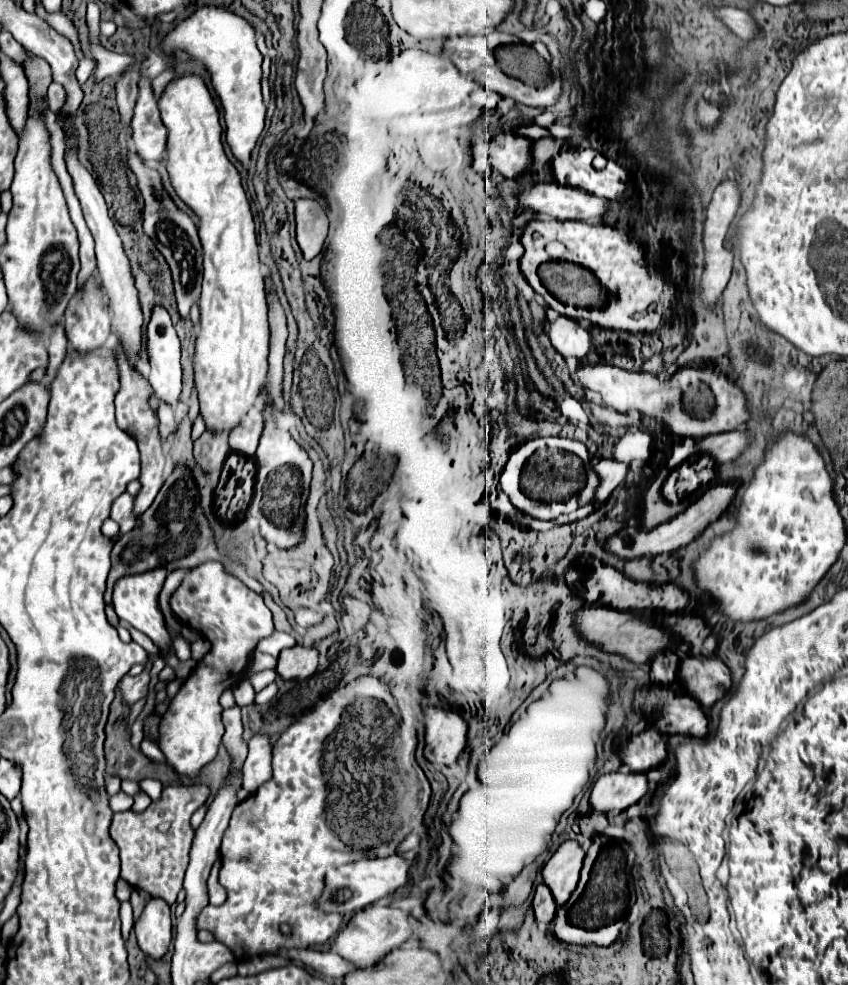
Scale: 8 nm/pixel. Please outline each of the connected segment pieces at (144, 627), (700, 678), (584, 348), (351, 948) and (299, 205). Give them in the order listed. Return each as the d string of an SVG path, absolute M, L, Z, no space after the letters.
M158 569L158 571L146 571L142 575L130 575L130 577L122 577L116 587L114 587L114 609L116 615L124 621L128 621L132 627L136 627L138 631L142 631L144 635L148 635L152 639L152 643L158 647L160 657L166 657L168 653L172 653L172 637L164 625L164 617L158 609L158 593L164 585L166 579L166 569Z
M684 657L678 681L704 709L722 699L732 685L730 669L718 657Z
M562 319L560 321L544 321L544 333L550 337L554 349L562 355L562 357L574 357L574 359L584 359L592 347L590 341L590 333L588 329L584 329L582 325L578 325L576 321L570 319Z
M370 905L358 911L344 929L334 937L334 953L338 953L342 959L350 961L354 969L362 969L368 965L374 965L378 959L382 959L386 953L390 953L396 945L408 941L414 937L414 929L408 923L408 913L394 909L394 907L382 907L382 905Z
M298 199L294 201L294 217L296 217L296 241L302 249L304 259L310 261L320 253L328 233L326 209L316 199Z

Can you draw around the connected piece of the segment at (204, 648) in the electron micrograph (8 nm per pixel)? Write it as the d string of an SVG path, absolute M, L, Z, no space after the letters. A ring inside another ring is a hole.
M199 638L191 644L191 657L194 660L201 660L210 650L211 644L205 638Z

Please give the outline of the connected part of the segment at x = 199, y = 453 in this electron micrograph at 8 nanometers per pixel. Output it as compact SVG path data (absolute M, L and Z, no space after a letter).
M202 433L200 439L194 441L194 459L196 465L206 473L206 475L216 475L222 471L224 461L228 457L228 435L210 435Z

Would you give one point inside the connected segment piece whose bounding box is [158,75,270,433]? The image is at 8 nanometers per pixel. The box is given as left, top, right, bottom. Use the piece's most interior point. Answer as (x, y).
(230, 350)

